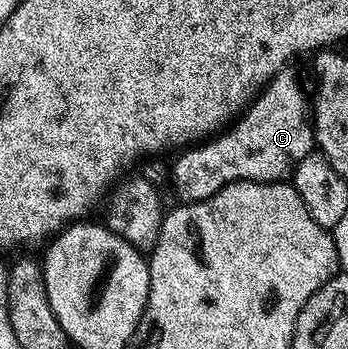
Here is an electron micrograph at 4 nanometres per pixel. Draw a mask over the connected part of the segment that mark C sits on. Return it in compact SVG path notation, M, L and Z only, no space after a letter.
M285 67L256 94L235 123L185 148L172 165L176 201L205 201L235 181L282 181L314 149L314 130L306 116L306 89Z

